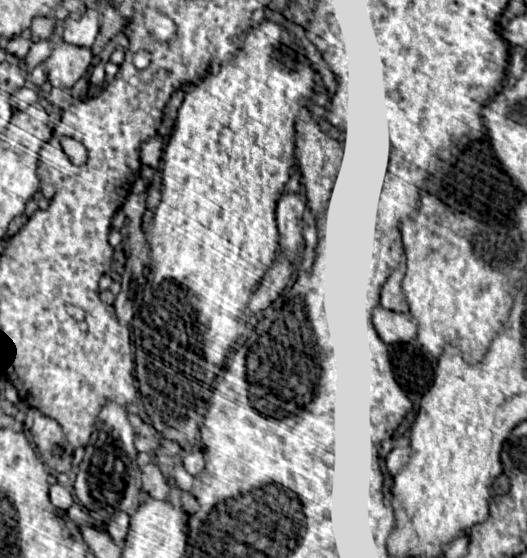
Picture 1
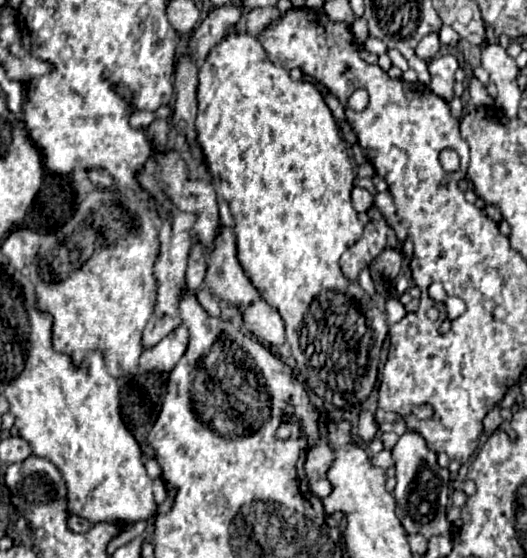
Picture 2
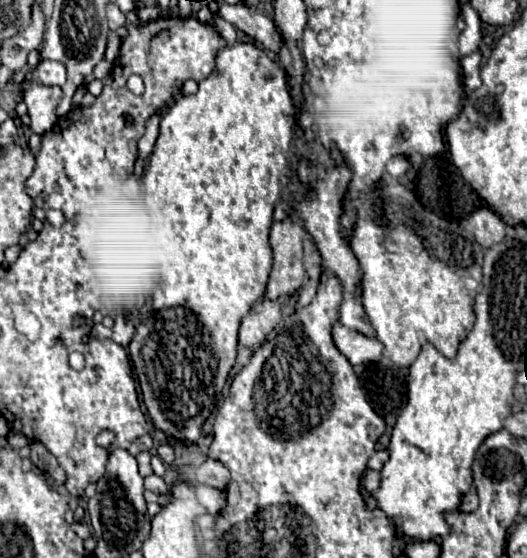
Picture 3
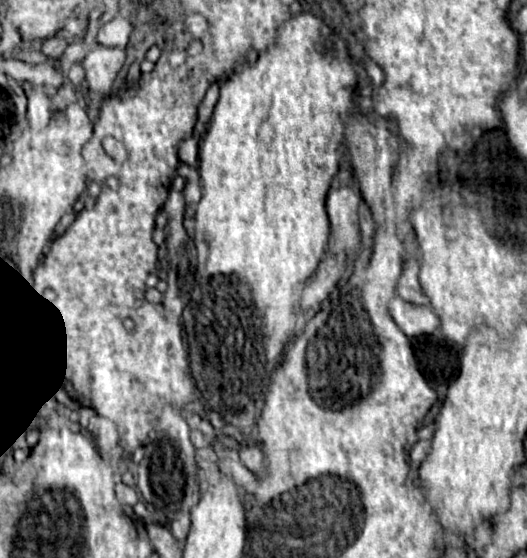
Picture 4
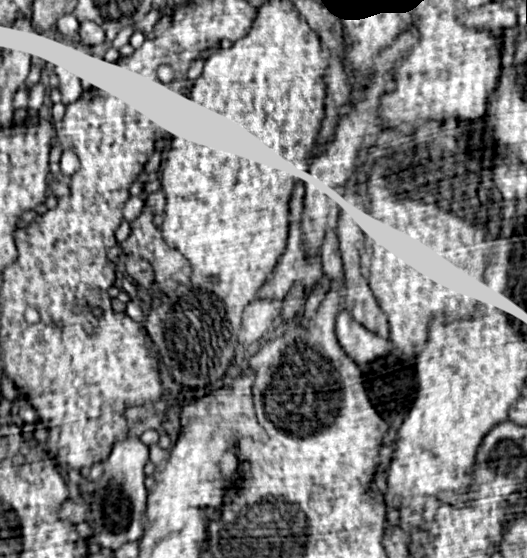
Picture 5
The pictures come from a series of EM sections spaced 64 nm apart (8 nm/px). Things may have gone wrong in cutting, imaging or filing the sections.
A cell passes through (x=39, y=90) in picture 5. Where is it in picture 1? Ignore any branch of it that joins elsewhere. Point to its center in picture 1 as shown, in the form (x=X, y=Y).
(x=22, y=100)

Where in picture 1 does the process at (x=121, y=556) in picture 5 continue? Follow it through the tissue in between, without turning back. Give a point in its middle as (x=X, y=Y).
(x=118, y=526)

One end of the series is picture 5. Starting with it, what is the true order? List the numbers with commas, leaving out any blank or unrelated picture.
5, 2, 3, 4, 1

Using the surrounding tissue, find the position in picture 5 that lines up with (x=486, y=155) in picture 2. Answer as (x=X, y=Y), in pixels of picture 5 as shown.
(x=31, y=162)

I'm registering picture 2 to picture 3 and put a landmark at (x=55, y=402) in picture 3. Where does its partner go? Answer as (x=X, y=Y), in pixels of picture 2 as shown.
(x=469, y=369)

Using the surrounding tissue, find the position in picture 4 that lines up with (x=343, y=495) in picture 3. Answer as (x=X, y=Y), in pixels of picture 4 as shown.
(x=393, y=466)

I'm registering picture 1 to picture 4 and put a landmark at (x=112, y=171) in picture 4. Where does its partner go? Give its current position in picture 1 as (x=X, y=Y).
(x=69, y=172)

